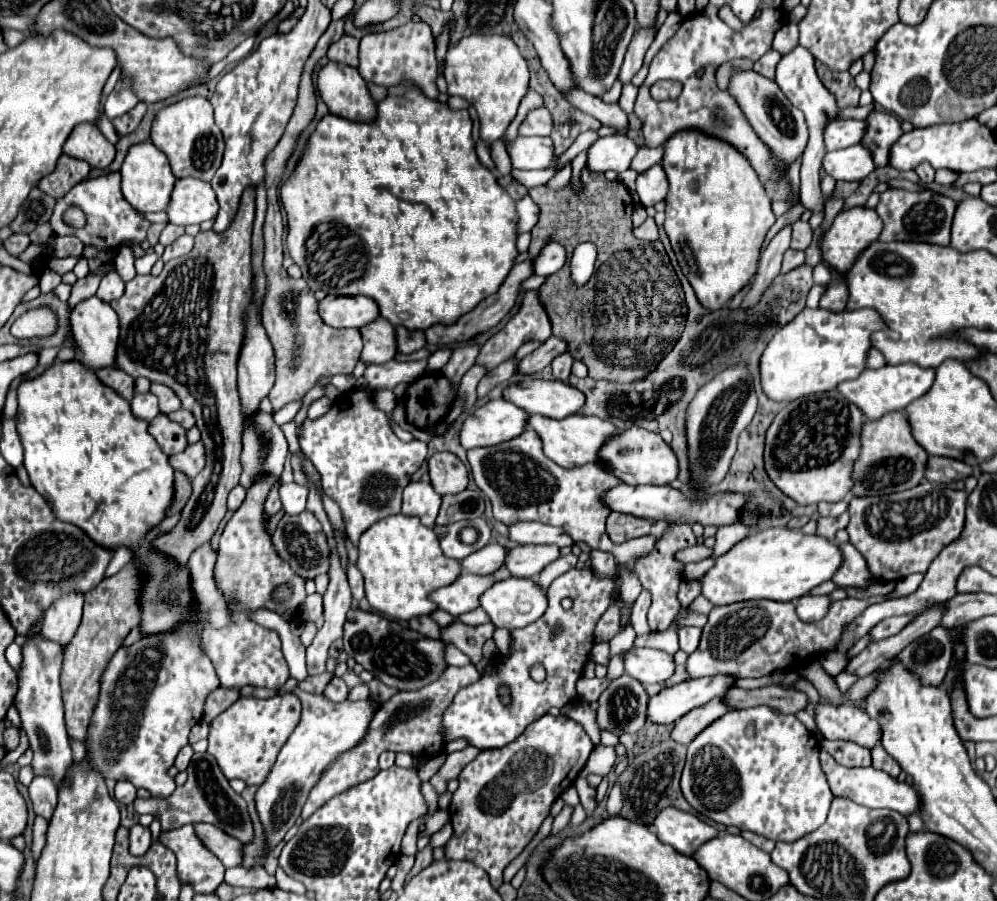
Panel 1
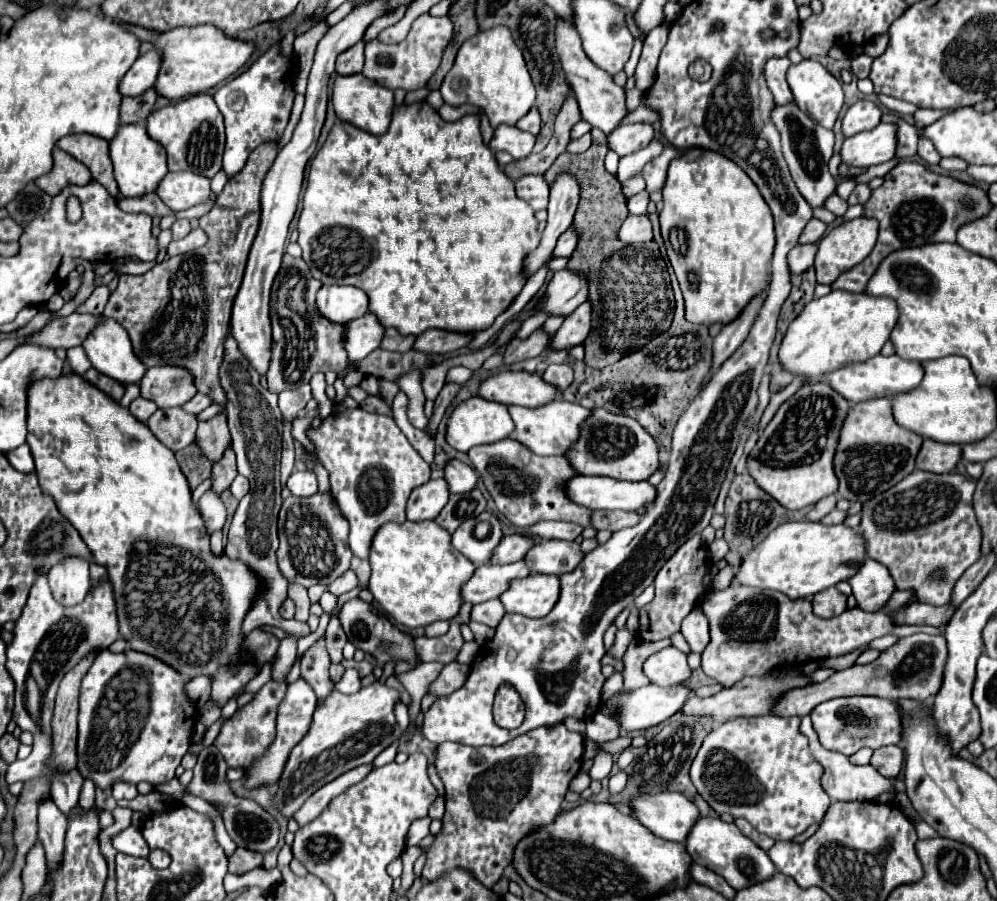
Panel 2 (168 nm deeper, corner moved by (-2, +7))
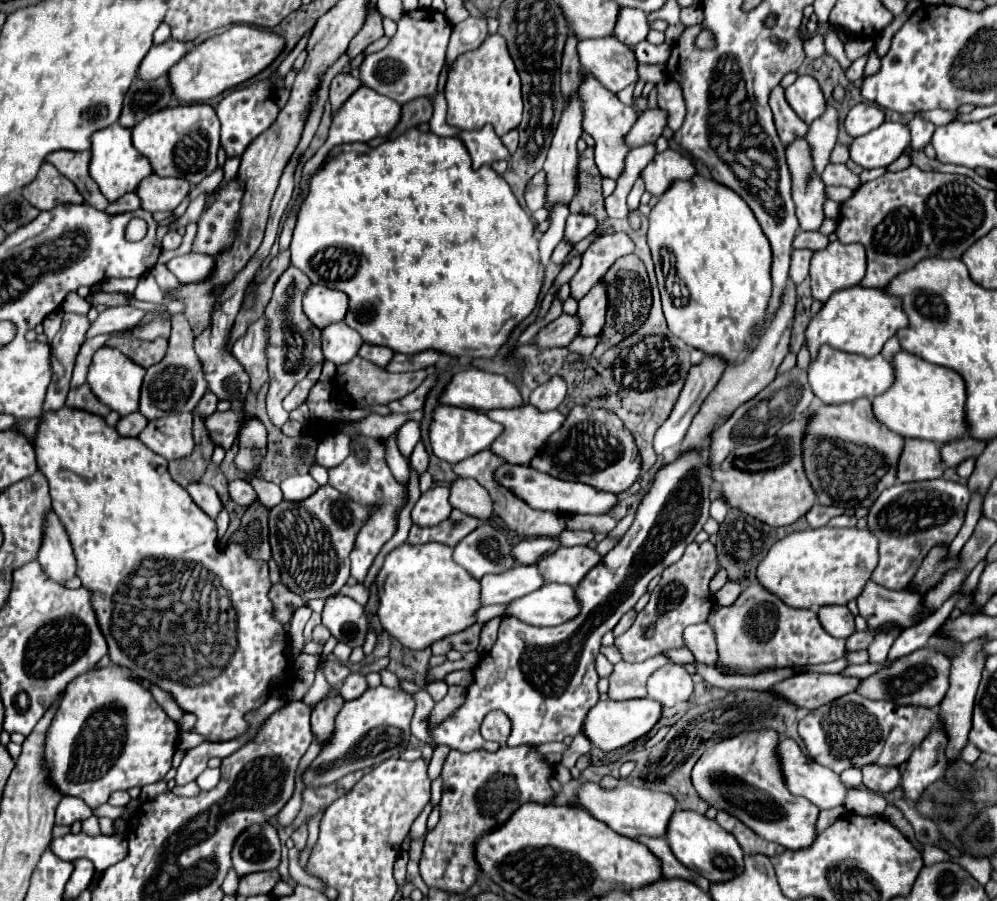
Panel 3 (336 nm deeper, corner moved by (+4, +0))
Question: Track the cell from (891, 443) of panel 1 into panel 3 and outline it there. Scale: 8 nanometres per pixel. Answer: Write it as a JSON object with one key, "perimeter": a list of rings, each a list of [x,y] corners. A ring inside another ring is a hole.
{"perimeter":[[[859,398],[849,404],[839,406],[819,406],[809,422],[805,442],[803,442],[803,462],[807,478],[817,492],[819,504],[825,506],[843,506],[843,508],[869,508],[877,496],[891,488],[897,482],[897,460],[901,458],[901,446],[905,438],[891,432],[887,426],[883,426],[871,408],[869,398]]]}

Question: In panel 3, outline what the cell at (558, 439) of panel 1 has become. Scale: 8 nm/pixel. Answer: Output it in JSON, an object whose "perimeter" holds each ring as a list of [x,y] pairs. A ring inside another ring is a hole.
{"perimeter":[[[531,404],[519,406],[519,408],[509,408],[509,410],[491,410],[487,412],[487,416],[499,424],[503,424],[503,434],[491,444],[491,450],[499,456],[503,456],[509,464],[529,464],[533,460],[533,456],[537,456],[537,452],[541,450],[541,444],[545,444],[545,440],[549,440],[549,436],[553,432],[557,432],[557,428],[561,428],[561,422],[565,422],[565,416],[559,410],[553,412],[537,412],[537,408],[533,408]]]}

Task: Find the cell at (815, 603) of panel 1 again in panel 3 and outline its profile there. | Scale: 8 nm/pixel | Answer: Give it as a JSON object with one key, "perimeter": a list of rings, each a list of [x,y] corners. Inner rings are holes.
{"perimeter":[[[829,606],[829,608],[819,608],[817,612],[821,626],[825,628],[825,632],[829,632],[835,638],[845,638],[851,636],[855,632],[855,624],[853,624],[853,614],[849,612],[849,608],[845,606]]]}

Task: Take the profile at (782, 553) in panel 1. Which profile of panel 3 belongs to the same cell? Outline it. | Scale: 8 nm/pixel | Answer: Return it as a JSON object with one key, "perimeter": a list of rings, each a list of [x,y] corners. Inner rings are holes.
{"perimeter":[[[823,526],[815,530],[809,528],[803,532],[793,532],[783,540],[779,540],[777,544],[773,544],[773,548],[757,566],[757,582],[793,608],[817,610],[827,604],[847,604],[849,600],[855,600],[863,592],[863,586],[871,578],[875,566],[877,566],[877,538],[869,530]]]}

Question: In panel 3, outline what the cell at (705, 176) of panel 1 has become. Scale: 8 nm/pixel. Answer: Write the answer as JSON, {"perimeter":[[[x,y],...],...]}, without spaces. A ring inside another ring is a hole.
{"perimeter":[[[695,174],[691,180],[675,180],[671,188],[659,196],[659,202],[649,214],[647,242],[653,254],[669,330],[685,344],[701,348],[705,354],[717,354],[729,364],[735,364],[739,356],[751,346],[749,342],[753,342],[751,328],[763,324],[765,308],[771,296],[771,248],[769,240],[765,240],[765,234],[761,232],[761,226],[757,224],[757,218],[753,216],[753,210],[749,210],[741,196],[731,192],[731,188],[725,188],[725,184],[717,184],[711,178]],[[661,250],[669,250],[675,254],[675,272],[689,290],[689,300],[685,306],[677,308],[665,286]]]}

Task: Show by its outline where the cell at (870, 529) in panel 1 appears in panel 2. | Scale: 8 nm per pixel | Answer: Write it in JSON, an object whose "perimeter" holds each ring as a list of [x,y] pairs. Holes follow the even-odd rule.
{"perimeter":[[[913,471],[903,481],[899,481],[889,491],[873,497],[863,505],[863,521],[859,525],[859,533],[867,541],[867,553],[871,559],[885,565],[895,579],[899,589],[915,589],[919,599],[931,605],[947,605],[953,595],[953,587],[957,579],[963,575],[967,567],[971,567],[981,555],[981,529],[973,513],[973,491],[975,481],[965,475],[957,473],[927,473],[927,471]],[[935,571],[947,571],[941,575],[939,581],[931,581]]]}

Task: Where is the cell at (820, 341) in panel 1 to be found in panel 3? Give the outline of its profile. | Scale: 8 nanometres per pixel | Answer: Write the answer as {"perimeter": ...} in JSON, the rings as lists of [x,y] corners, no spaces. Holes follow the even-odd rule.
{"perimeter":[[[851,286],[847,290],[835,292],[821,310],[809,320],[805,328],[805,346],[811,358],[817,358],[817,352],[823,344],[829,344],[835,350],[847,350],[859,356],[877,356],[883,344],[899,330],[907,326],[907,316],[901,308],[901,302],[895,296],[885,294],[885,290],[871,290]]]}

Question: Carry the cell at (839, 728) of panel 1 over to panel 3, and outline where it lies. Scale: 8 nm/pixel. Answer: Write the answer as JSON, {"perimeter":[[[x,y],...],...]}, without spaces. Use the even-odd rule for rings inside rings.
{"perimeter":[[[851,692],[841,696],[839,700],[833,700],[831,704],[809,712],[799,722],[799,736],[803,738],[805,748],[813,760],[841,774],[851,766],[861,768],[865,764],[903,764],[923,742],[937,720],[939,716],[929,708],[899,706],[889,700],[875,702],[859,696],[857,692]]]}

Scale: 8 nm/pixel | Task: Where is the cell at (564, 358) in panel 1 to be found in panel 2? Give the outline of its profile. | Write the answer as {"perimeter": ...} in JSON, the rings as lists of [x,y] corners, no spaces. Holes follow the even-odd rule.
{"perimeter":[[[549,365],[543,373],[543,381],[559,391],[565,391],[573,383],[573,369],[571,365]]]}

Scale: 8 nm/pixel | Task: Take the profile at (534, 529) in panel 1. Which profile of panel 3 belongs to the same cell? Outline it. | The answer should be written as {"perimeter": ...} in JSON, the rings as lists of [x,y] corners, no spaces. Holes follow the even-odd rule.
{"perimeter":[[[563,530],[559,536],[561,546],[577,546],[577,544],[589,544],[593,540],[593,532],[573,532],[573,530]]]}

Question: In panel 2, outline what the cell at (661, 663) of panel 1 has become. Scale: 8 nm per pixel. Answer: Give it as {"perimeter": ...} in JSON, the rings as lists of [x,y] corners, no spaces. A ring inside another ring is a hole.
{"perimeter":[[[675,647],[661,649],[651,655],[643,665],[645,675],[653,685],[669,687],[669,685],[685,685],[691,677],[691,667],[687,665],[687,655]]]}

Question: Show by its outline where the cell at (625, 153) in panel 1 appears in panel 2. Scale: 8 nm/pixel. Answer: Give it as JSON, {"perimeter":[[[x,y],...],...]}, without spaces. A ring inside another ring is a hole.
{"perimeter":[[[631,123],[617,127],[607,137],[607,143],[609,149],[613,149],[619,157],[623,157],[647,147],[653,137],[655,137],[655,129],[651,123]]]}

